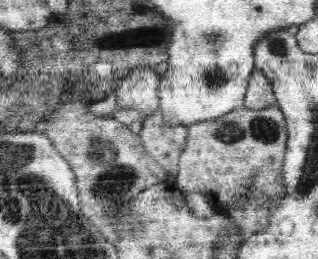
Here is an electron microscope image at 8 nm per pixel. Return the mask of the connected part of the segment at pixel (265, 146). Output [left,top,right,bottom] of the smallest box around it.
[174,105,288,238]

